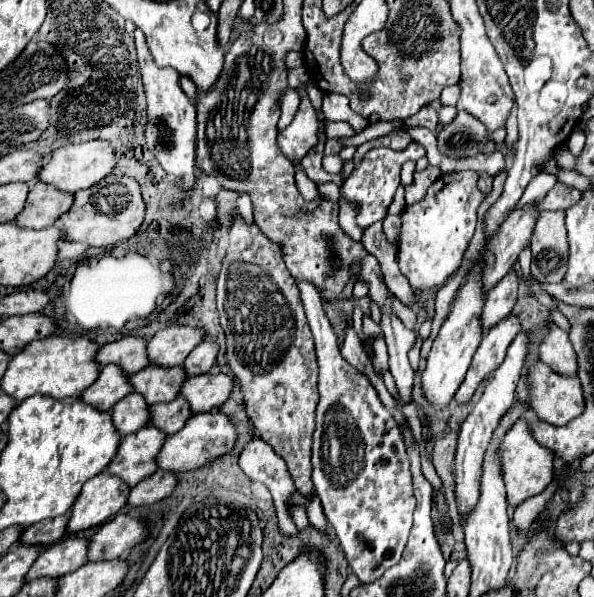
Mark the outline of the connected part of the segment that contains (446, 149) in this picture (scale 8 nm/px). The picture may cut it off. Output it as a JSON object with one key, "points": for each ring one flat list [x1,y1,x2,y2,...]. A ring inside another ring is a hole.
{"points":[[459,111,457,117,439,131,437,147,445,157,465,159,481,153,481,147,485,147,489,137,495,145,503,143,501,139,497,141,495,135,489,133,479,119,467,115,467,111]]}

